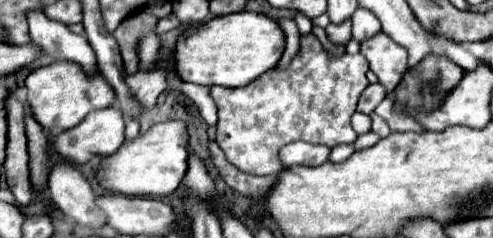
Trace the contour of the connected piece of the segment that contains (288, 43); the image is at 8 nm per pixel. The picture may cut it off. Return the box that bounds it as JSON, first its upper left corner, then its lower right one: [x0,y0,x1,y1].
[275,17,299,67]

